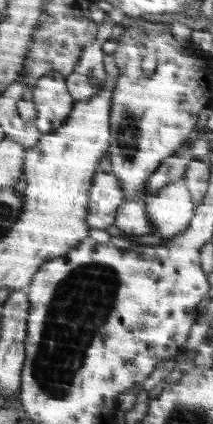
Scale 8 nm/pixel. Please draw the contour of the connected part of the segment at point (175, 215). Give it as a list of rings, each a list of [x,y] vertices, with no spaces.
[[[183,178],[162,187],[158,193],[144,194],[142,199],[145,199],[149,217],[157,229],[155,235],[164,241],[170,241],[170,238],[189,228],[190,220],[196,213],[196,203],[186,189]]]

